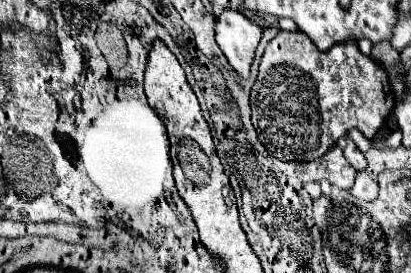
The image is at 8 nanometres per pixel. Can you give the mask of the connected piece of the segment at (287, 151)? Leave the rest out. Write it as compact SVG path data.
M279 31L263 53L259 75L251 89L253 127L257 129L259 141L270 155L283 161L313 161L323 156L339 137L345 137L351 127L361 129L373 139L385 125L393 105L395 99L385 69L359 51L357 39L337 43L329 51L319 51L303 31Z

